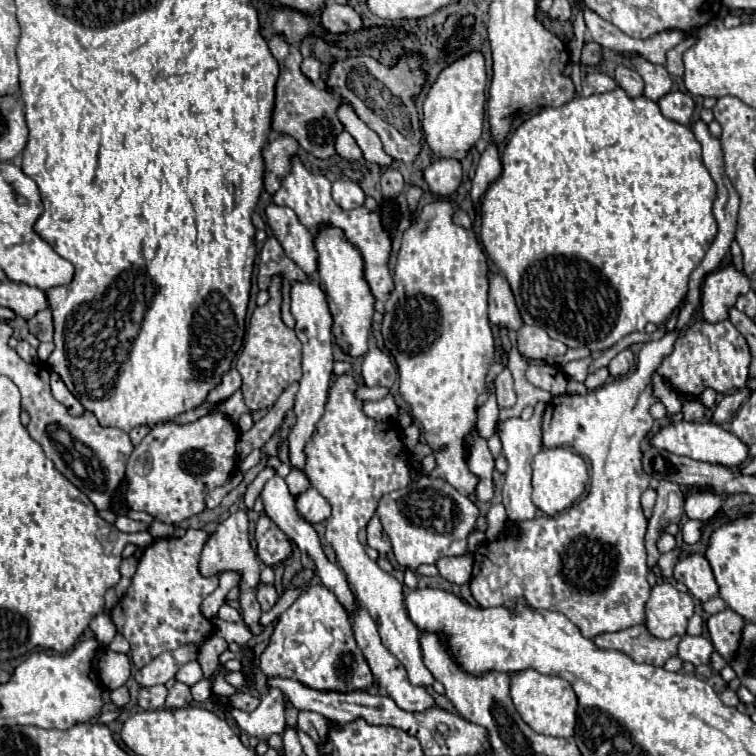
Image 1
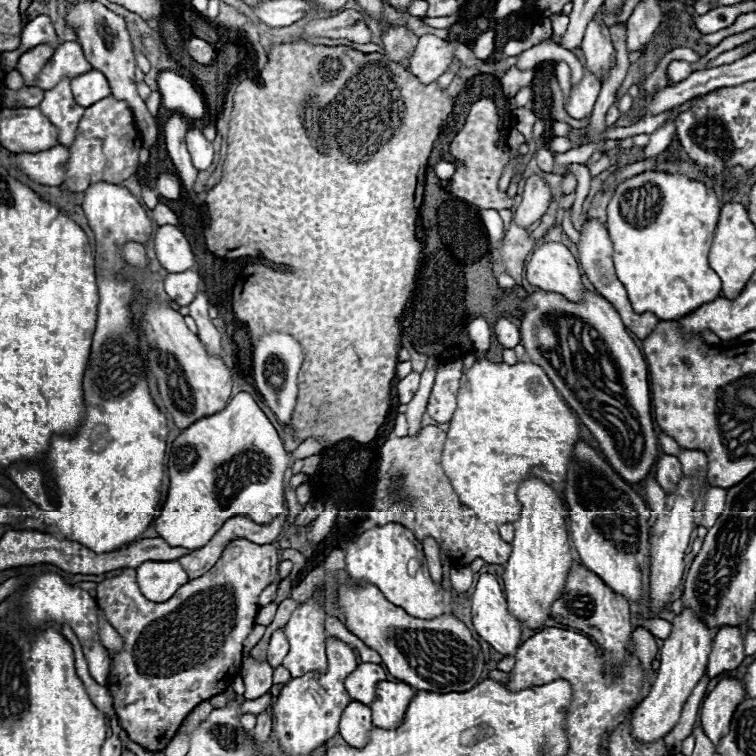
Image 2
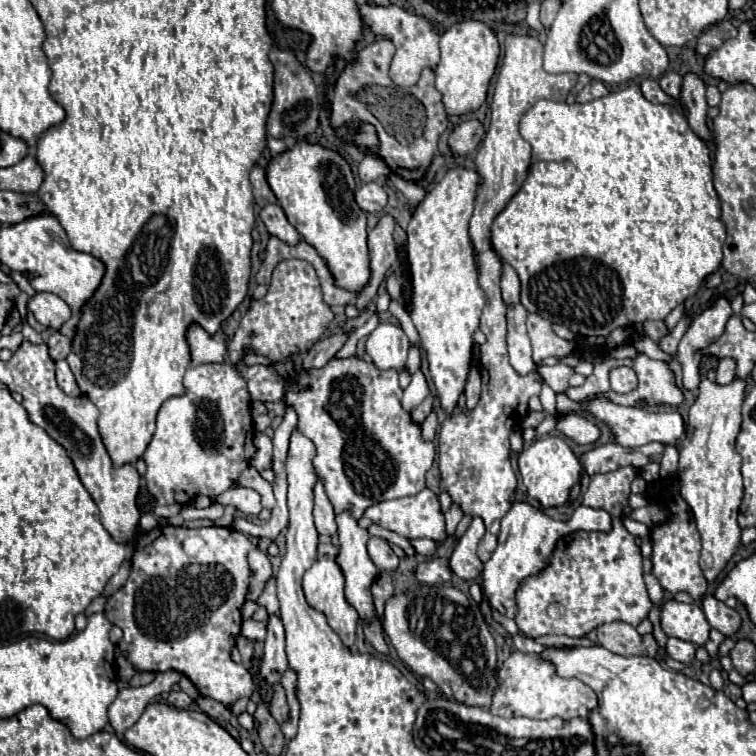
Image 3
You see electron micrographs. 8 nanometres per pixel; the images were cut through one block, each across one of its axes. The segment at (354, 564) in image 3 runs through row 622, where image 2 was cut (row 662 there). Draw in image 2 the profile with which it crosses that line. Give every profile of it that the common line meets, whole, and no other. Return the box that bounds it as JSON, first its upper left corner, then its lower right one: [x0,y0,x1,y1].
[344,664,386,706]

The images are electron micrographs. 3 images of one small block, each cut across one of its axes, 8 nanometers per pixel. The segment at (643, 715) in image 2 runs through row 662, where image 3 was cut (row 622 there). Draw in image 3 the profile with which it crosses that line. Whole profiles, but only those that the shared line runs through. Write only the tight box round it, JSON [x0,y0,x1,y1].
[660,600,710,646]

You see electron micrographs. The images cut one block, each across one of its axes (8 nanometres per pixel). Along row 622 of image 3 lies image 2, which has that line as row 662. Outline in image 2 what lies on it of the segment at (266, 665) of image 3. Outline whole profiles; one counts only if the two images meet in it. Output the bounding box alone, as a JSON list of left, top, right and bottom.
[268,630,288,668]

